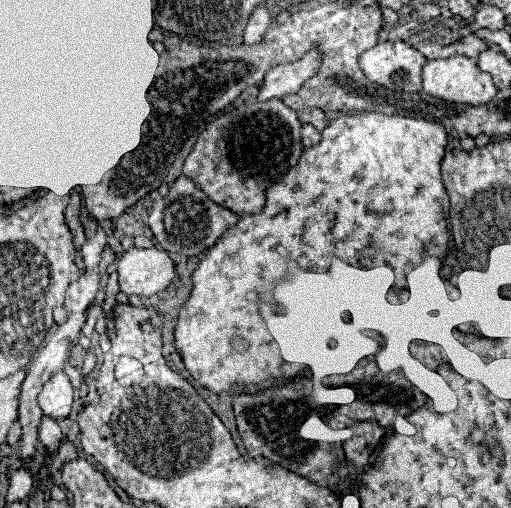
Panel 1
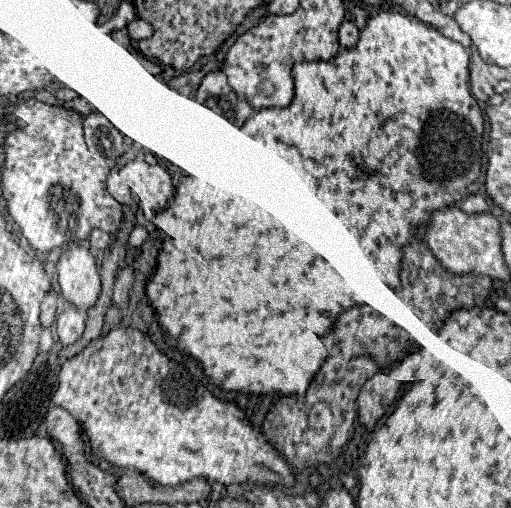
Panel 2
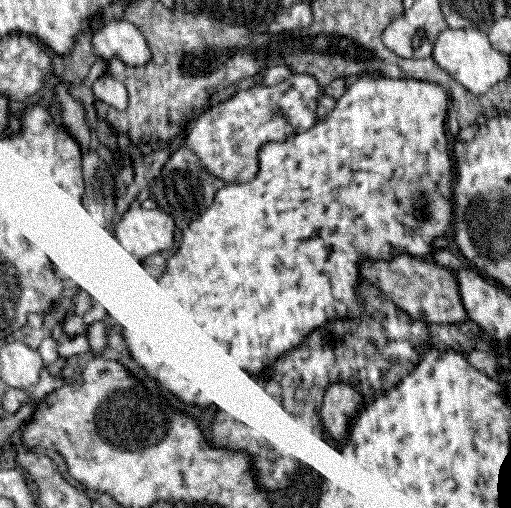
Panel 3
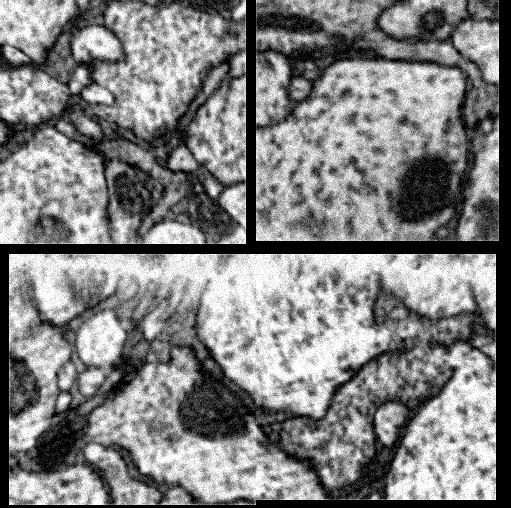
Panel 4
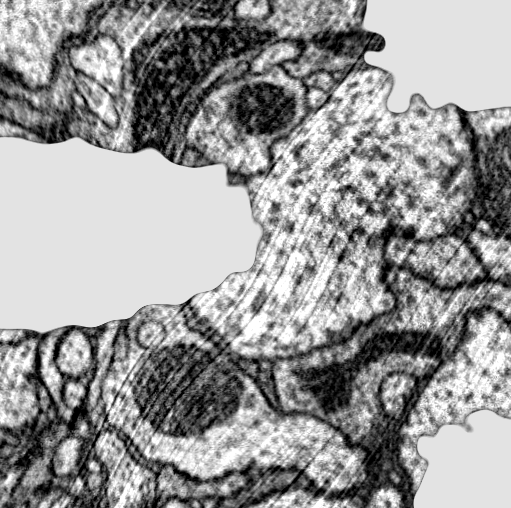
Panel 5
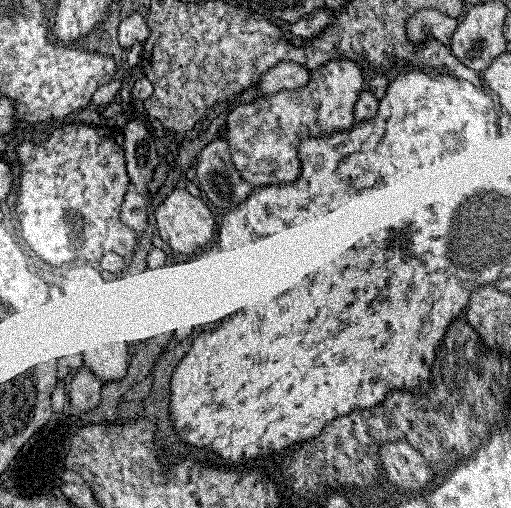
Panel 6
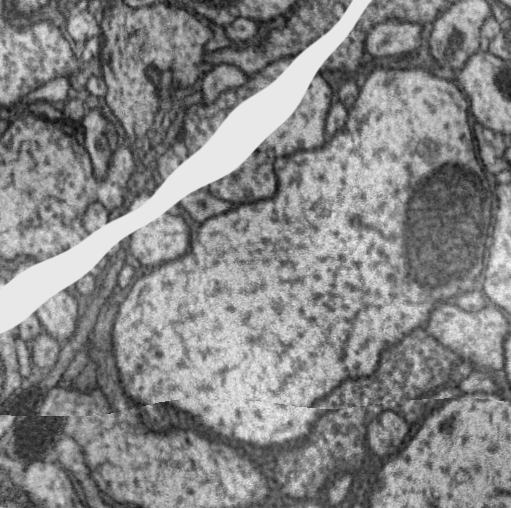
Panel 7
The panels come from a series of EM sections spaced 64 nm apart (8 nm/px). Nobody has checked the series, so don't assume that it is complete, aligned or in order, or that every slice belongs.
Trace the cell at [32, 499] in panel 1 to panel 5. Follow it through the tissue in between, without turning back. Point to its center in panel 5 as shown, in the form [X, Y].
[77, 488]

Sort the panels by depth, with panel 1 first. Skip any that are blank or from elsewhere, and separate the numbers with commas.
1, 5, 3, 4, 2, 6, 7

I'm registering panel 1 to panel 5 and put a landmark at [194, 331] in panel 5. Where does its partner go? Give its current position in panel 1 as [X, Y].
[167, 373]

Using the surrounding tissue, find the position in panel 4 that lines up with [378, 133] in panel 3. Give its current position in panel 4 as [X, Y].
[370, 119]

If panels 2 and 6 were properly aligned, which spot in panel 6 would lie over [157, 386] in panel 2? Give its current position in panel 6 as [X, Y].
[183, 473]

